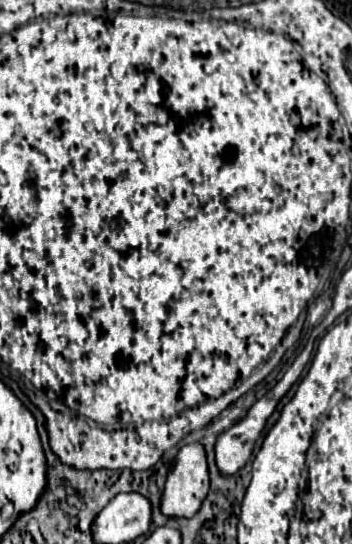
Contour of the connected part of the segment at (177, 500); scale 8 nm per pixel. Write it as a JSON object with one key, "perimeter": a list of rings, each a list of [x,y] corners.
{"perimeter":[[[188,443],[178,451],[174,467],[168,473],[166,489],[162,495],[164,515],[168,515],[168,517],[192,517],[200,509],[204,497],[208,495],[208,489],[210,489],[210,473],[208,473],[204,445],[202,443]]]}

